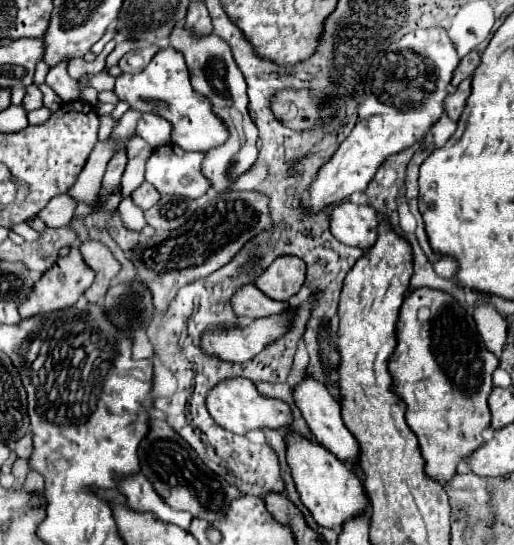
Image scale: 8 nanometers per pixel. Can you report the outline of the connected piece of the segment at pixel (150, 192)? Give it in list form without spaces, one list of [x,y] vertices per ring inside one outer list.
[[[141,183],[141,187],[137,187],[135,191],[133,191],[133,195],[131,195],[131,199],[133,199],[133,203],[139,207],[139,209],[143,209],[143,211],[147,211],[149,207],[153,207],[153,203],[157,203],[159,201],[159,191],[151,185],[151,183]]]

